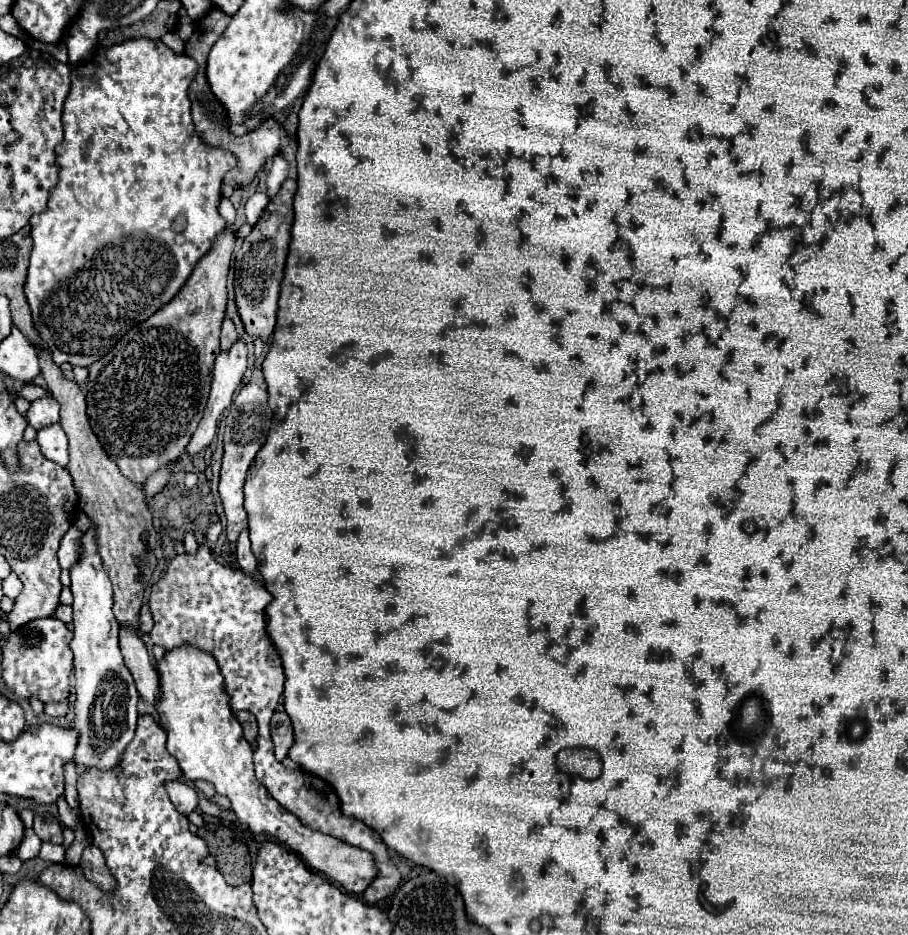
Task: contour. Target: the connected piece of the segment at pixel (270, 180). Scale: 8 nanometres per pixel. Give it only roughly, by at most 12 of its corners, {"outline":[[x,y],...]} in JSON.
{"outline":[[281,156],[267,174],[269,198],[287,178],[287,162]]}

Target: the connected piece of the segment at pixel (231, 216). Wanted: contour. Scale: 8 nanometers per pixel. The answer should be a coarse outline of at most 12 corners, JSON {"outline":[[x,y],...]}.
{"outline":[[221,198],[219,213],[229,225],[234,223],[236,210],[228,198]]}

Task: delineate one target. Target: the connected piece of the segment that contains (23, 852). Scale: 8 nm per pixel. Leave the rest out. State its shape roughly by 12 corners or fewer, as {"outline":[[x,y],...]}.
{"outline":[[33,828],[25,830],[25,840],[17,856],[27,862],[39,854],[41,838]]}

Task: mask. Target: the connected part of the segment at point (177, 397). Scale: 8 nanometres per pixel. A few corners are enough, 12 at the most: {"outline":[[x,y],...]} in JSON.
{"outline":[[235,236],[89,368],[91,428],[137,488],[203,416]]}

